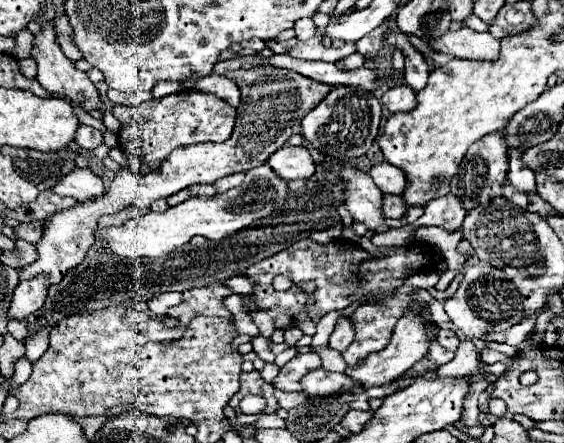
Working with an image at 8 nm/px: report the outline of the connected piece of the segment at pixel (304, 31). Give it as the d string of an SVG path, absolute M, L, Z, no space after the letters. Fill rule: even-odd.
M298 19L296 25L294 25L294 31L296 31L296 37L298 37L300 41L308 41L308 39L314 37L316 25L314 25L312 19Z

